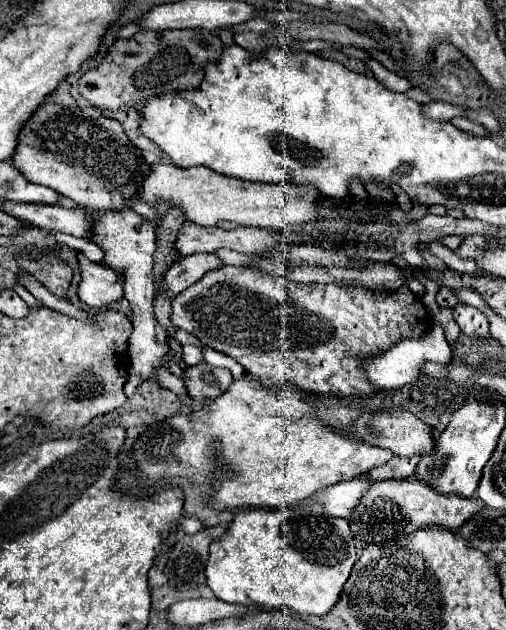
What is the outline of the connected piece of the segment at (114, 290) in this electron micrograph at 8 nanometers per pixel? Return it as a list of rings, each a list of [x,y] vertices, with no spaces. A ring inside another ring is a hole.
[[[82,253],[78,255],[78,261],[82,271],[78,295],[84,305],[90,309],[106,309],[122,299],[122,273],[114,273],[114,269],[106,269],[106,265],[92,263]]]

